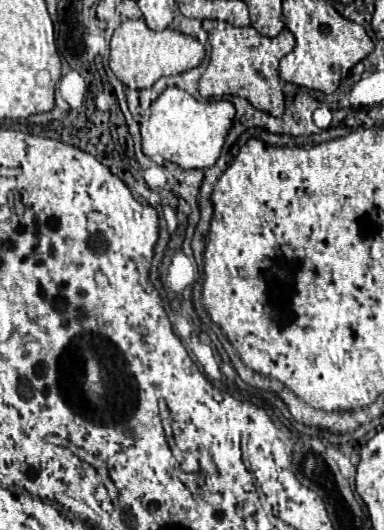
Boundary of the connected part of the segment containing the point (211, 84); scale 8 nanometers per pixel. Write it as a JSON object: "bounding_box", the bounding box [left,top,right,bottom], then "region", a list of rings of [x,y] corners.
{"bounding_box":[198,22,296,116],"region":[[[214,22],[214,28],[210,32],[210,46],[210,64],[198,84],[198,92],[202,98],[240,96],[262,112],[268,112],[272,116],[284,114],[284,82],[278,74],[278,62],[296,46],[296,40],[288,28],[284,28],[274,38],[266,38],[258,34],[252,26],[236,28],[228,22]]]}

